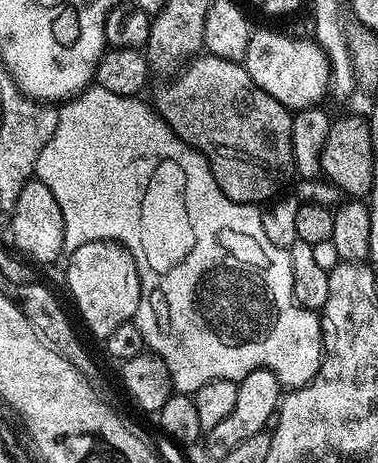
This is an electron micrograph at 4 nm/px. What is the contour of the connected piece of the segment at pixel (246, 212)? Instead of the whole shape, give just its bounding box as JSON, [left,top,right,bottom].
[35,85,323,396]

